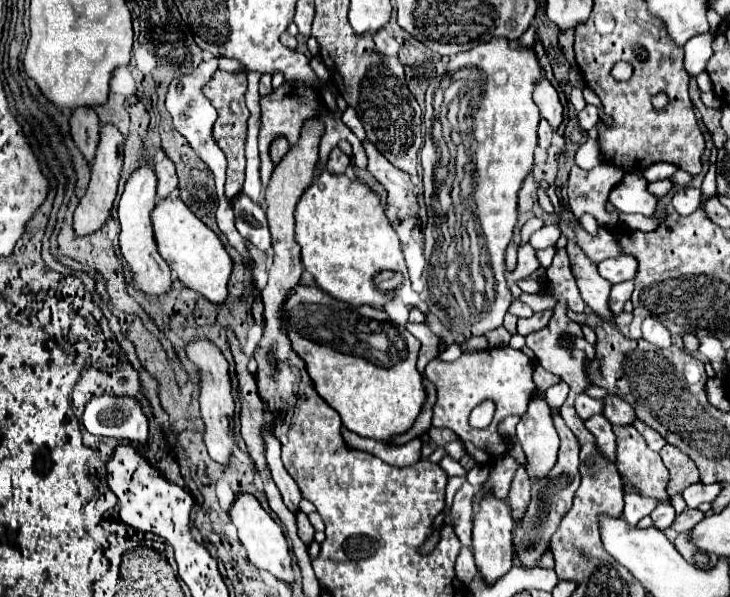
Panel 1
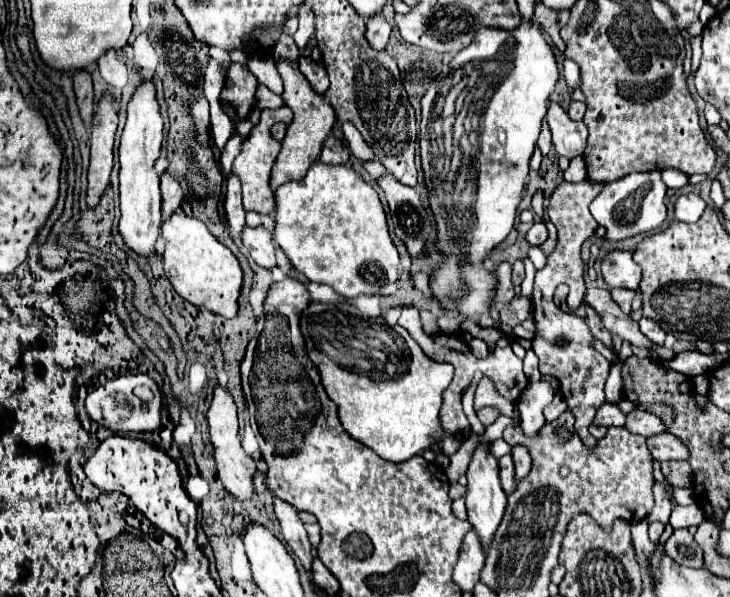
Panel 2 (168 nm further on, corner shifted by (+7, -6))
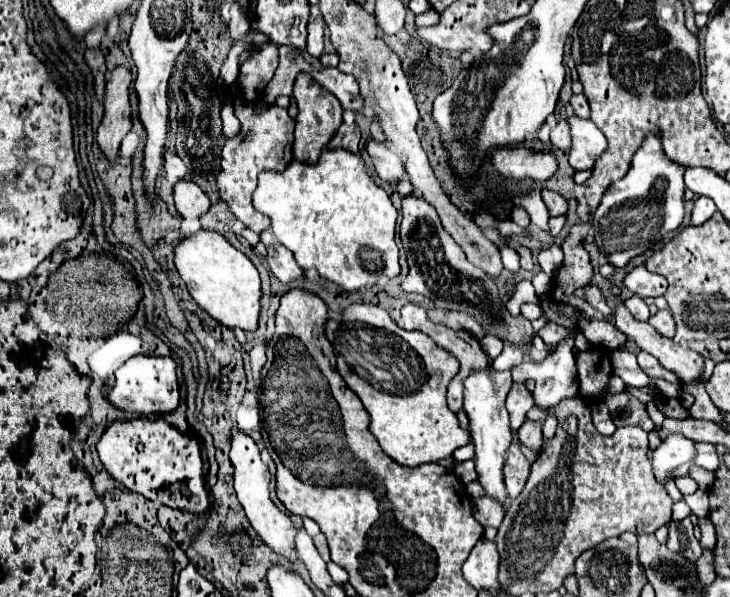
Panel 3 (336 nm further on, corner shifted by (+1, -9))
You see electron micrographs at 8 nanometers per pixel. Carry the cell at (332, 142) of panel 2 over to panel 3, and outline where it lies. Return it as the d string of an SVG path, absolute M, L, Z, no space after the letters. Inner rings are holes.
M342 124L338 128L338 132L334 134L334 138L328 142L328 148L330 150L344 148L352 154L360 154L360 130L358 130L358 126L356 124L352 124L352 126Z

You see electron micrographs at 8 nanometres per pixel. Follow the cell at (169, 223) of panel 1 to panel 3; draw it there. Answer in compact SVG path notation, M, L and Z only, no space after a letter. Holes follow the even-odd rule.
M198 230L174 248L174 264L186 282L190 296L214 320L226 328L256 330L260 310L260 276L246 254L236 250L222 234L214 230Z

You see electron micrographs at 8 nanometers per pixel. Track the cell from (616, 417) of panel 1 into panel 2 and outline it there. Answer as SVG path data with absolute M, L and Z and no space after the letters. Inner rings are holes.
M632 411L626 415L626 429L636 433L636 435L642 435L642 437L654 437L654 435L660 435L660 433L666 433L666 425L662 423L660 417L648 413L648 411Z

